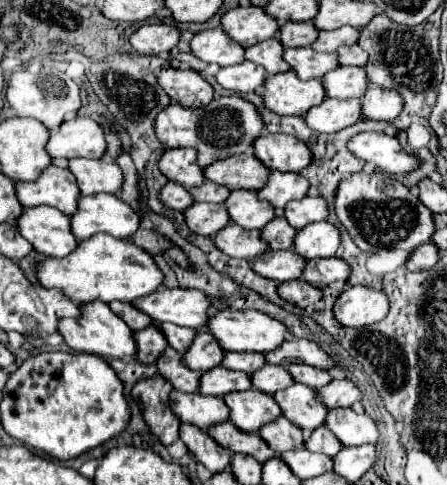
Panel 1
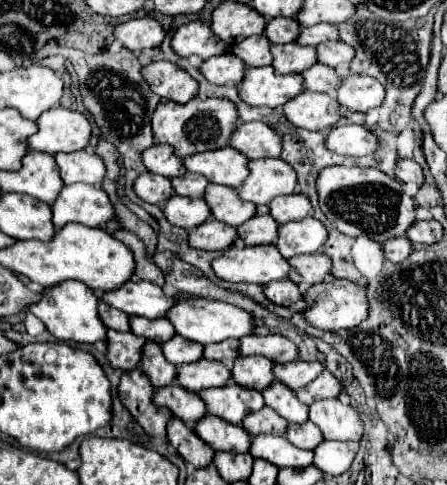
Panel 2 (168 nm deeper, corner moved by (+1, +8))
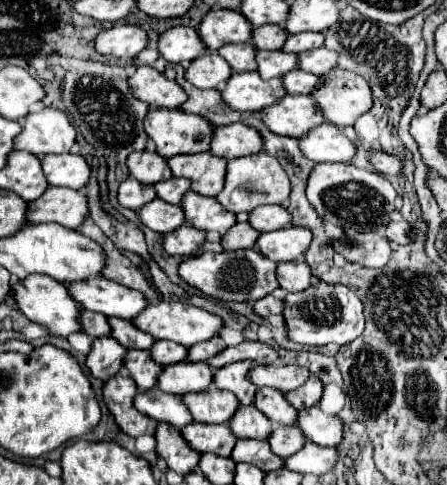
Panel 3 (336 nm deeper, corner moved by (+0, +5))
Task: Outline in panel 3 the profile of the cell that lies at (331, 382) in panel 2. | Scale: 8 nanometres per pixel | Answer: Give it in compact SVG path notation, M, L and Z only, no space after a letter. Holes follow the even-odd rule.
M311 375L301 387L285 393L285 399L295 407L295 409L305 409L305 407L313 407L323 395L323 383L319 377Z

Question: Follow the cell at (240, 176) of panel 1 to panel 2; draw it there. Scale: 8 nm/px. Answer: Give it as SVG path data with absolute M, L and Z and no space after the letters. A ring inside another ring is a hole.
M232 146L190 156L184 160L184 166L188 172L202 174L214 184L232 188L238 188L248 178L248 158Z

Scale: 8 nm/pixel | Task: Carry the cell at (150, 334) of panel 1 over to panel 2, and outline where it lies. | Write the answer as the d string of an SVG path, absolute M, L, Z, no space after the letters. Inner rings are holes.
M108 330L108 360L114 368L134 370L140 362L140 348L144 348L144 338L132 332Z

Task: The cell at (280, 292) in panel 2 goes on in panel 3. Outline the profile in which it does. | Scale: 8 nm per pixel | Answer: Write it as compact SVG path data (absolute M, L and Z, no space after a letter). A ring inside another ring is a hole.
M267 295L265 299L261 299L261 301L257 301L255 305L253 305L253 311L259 315L259 317L269 317L269 315L273 315L273 313L281 313L283 311L283 301L281 299L275 299L273 295Z

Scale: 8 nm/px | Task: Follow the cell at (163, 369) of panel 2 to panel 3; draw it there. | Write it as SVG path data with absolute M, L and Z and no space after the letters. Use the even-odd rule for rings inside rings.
M139 349L127 351L125 369L127 369L129 377L137 383L137 387L143 391L155 387L157 375L161 373L161 367L151 359L149 351L139 351Z

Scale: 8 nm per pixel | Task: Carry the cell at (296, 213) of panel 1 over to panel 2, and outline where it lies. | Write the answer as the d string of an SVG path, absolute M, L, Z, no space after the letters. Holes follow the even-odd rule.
M290 194L290 196L278 196L276 200L270 202L270 214L280 222L292 222L292 220L302 220L310 216L312 204L306 194Z

